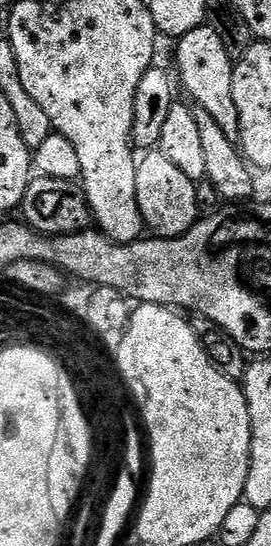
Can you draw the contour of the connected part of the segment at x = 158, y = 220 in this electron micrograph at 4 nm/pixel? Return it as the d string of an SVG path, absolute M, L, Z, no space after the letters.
M160 151L146 152L138 160L135 191L141 217L150 230L154 229L152 232L156 236L181 237L199 220L195 182L187 179L187 175L183 175L183 171L179 171L179 167Z

